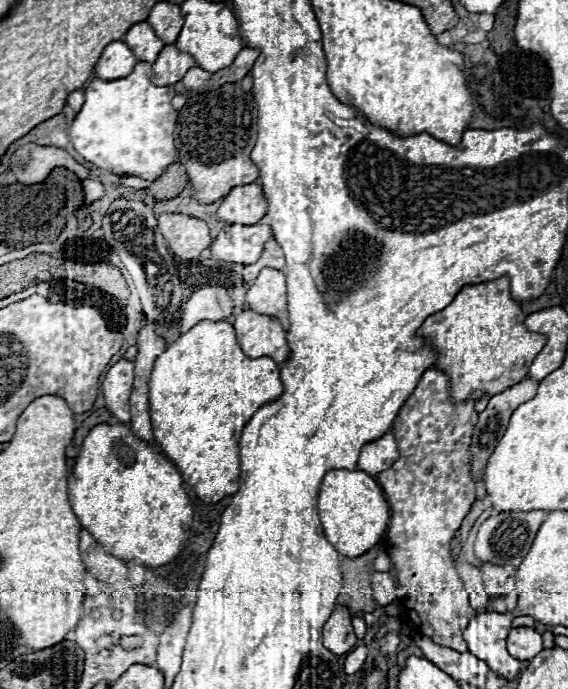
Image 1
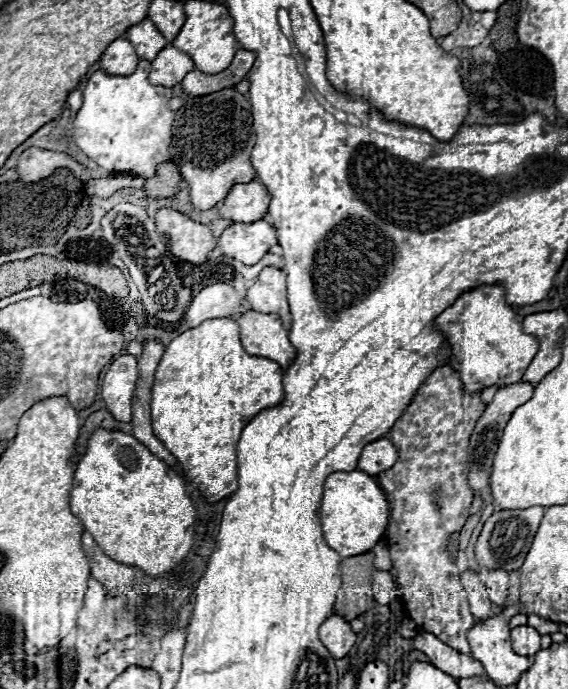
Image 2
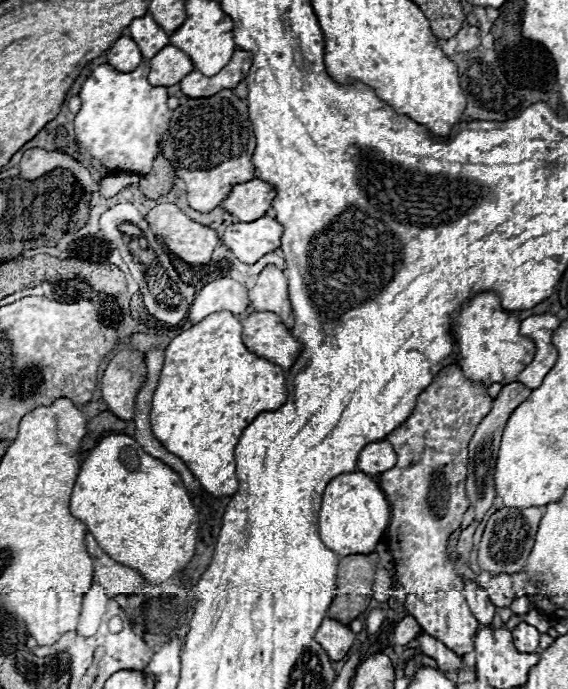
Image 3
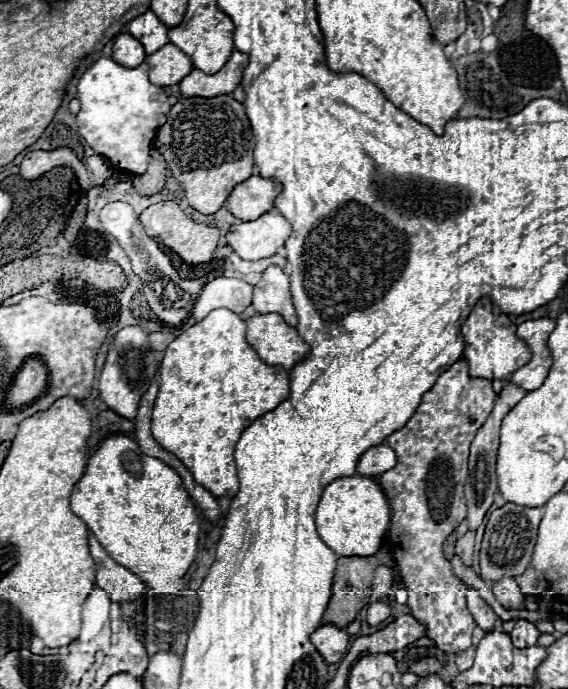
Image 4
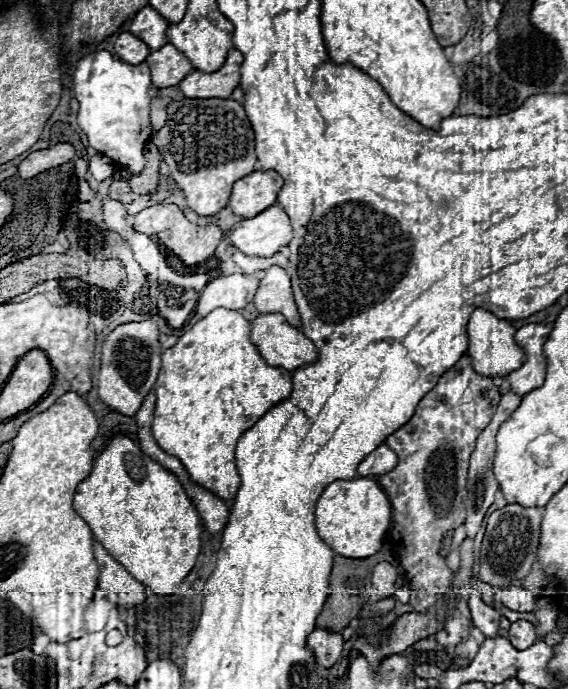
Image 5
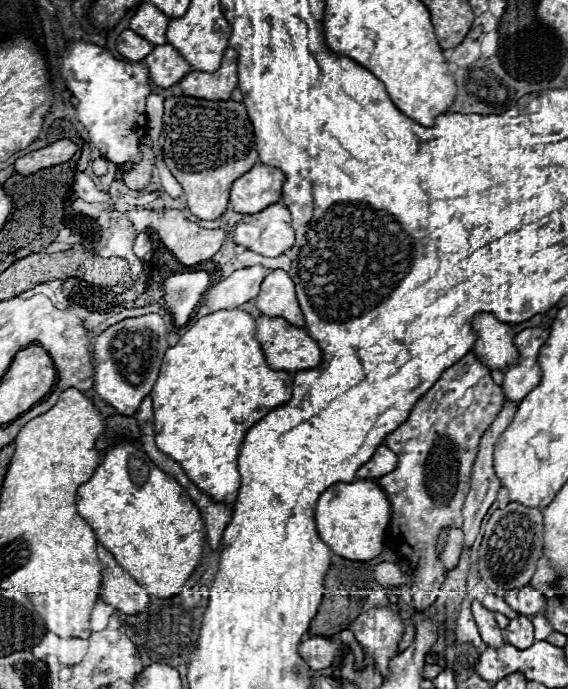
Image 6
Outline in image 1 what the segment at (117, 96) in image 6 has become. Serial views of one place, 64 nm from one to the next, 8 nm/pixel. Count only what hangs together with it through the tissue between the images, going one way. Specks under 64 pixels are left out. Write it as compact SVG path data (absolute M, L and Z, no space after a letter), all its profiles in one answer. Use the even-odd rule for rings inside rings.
M138 62L126 78L110 82L94 78L88 84L86 102L70 128L74 150L86 162L120 178L136 176L142 180L158 180L176 162L174 128L178 112L170 104L176 92L174 86L154 86L150 76L152 64Z

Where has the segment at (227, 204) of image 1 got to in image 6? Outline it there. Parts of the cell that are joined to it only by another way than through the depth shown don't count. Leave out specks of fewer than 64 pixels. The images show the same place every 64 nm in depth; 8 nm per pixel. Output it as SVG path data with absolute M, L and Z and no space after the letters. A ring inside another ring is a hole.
M258 164L244 176L240 176L230 190L232 210L238 214L256 214L276 204L282 194L282 184L286 176L274 168Z

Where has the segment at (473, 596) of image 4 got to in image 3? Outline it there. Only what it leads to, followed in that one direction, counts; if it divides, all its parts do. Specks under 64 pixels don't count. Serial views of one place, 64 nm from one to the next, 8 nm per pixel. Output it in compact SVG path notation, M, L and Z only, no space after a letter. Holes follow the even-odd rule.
M464 582L464 598L468 600L468 606L476 616L476 620L480 622L480 626L486 626L492 622L496 606L488 600L486 592L476 582Z

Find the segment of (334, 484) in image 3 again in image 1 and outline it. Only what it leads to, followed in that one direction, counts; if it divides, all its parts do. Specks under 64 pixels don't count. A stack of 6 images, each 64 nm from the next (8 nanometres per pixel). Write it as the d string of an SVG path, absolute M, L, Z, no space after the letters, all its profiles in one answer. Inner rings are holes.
M328 470L318 494L318 514L328 542L346 558L374 548L386 532L390 510L378 482L362 470Z

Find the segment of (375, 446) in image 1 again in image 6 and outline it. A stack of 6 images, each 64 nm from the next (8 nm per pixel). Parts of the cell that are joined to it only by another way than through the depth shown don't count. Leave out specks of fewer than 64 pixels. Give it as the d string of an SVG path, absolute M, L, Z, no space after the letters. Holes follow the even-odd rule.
M380 444L376 448L376 452L372 454L372 458L360 466L360 470L356 472L358 478L378 478L378 476L384 476L386 472L392 472L396 468L396 454Z

